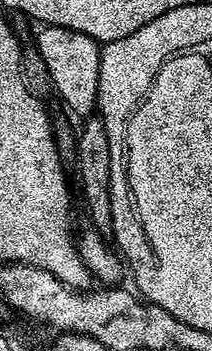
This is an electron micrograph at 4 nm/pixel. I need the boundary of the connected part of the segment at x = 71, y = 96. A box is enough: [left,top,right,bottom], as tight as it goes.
[37,25,100,117]

